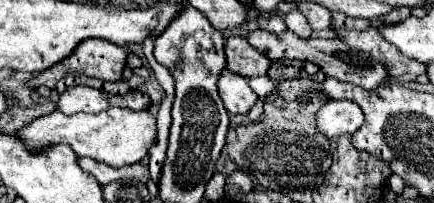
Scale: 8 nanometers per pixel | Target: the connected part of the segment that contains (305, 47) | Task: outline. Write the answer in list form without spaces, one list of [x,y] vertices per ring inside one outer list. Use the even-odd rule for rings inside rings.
[[[256,30],[254,34],[248,36],[248,42],[260,50],[262,54],[266,54],[272,62],[274,60],[282,60],[282,58],[296,58],[296,60],[310,60],[314,64],[320,66],[320,70],[336,80],[342,82],[350,82],[356,84],[360,88],[366,90],[374,90],[378,86],[384,86],[388,82],[388,68],[384,68],[384,64],[380,64],[380,60],[372,60],[370,56],[364,56],[352,48],[348,48],[348,44],[344,44],[342,40],[334,38],[334,40],[324,40],[318,36],[310,36],[310,38],[300,38],[294,32],[286,30],[284,34],[270,34],[266,30]]]

